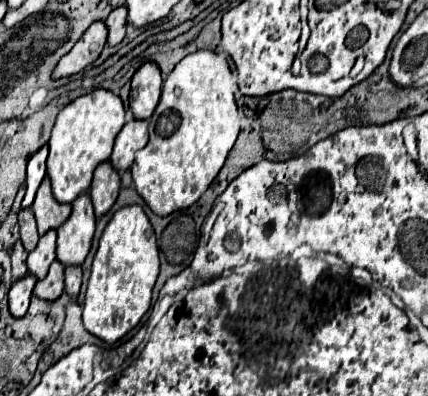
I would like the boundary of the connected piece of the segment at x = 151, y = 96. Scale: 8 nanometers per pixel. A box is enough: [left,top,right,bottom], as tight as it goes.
[130,62,162,118]

